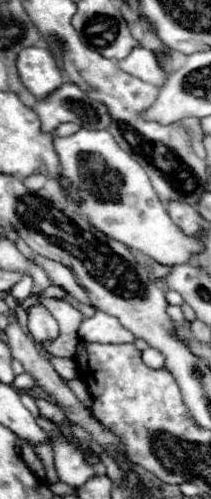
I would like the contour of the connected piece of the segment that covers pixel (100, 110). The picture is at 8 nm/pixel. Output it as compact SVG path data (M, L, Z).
M64 83L46 99L36 99L36 115L42 121L42 131L54 131L60 123L74 121L84 129L106 129L110 125L110 111L104 103L94 101L76 83Z

